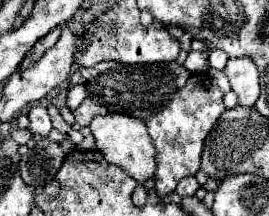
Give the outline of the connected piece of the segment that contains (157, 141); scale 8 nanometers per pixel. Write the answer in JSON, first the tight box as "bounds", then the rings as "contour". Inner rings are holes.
{"bounds":[145,73,223,197],"contour":[[[193,73],[185,87],[173,95],[169,105],[153,117],[149,117],[149,121],[145,121],[149,137],[157,149],[157,169],[153,179],[155,193],[159,197],[171,195],[183,177],[195,175],[199,171],[203,141],[223,111],[223,91],[211,83],[207,73]]]}

